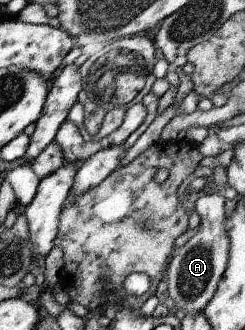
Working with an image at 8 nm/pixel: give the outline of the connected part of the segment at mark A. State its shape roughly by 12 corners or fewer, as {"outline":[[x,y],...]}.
{"outline":[[226,167],[194,209],[197,232],[168,265],[169,304],[204,309],[228,262]]}

